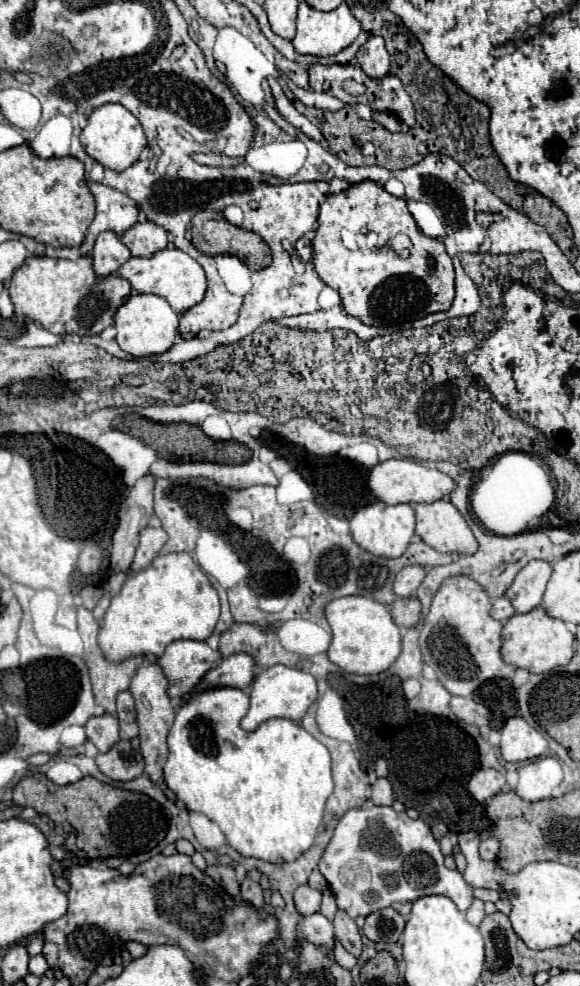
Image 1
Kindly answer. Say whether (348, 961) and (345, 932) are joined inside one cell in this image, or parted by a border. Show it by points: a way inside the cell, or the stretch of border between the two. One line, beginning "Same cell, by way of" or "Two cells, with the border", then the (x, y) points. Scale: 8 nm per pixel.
Two cells, with the border (336, 940), (339, 940), (343, 944), (343, 947), (345, 947), (345, 949), (349, 953), (352, 953), (356, 958), (358, 958)

